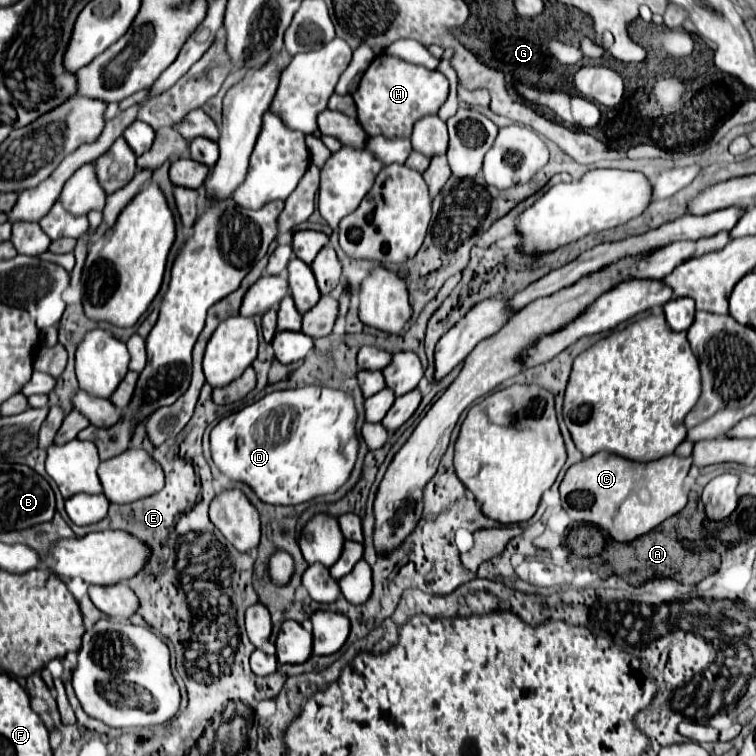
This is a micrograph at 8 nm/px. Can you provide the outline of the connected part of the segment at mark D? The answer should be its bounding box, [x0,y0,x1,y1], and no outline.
[211,384,359,506]

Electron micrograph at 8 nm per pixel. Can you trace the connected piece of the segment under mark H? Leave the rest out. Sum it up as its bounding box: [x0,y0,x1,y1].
[353,54,449,138]

